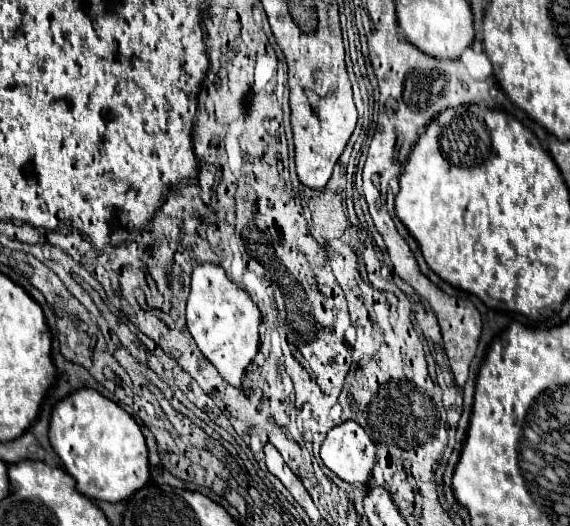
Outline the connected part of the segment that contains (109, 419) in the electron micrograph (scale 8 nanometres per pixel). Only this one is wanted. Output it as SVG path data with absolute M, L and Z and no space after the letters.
M77 389L51 411L49 443L75 479L79 493L95 501L123 501L149 479L147 445L137 421L95 389Z

